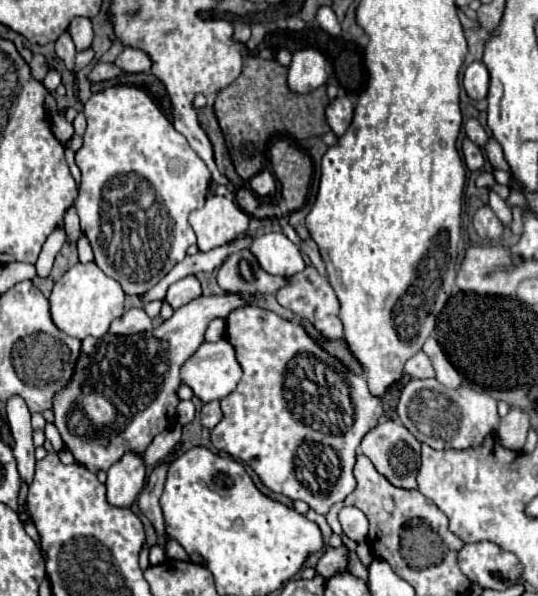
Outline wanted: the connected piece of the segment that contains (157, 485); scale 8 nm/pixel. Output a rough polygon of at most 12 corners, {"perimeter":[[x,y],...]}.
{"perimeter":[[167,466],[155,468],[139,494],[139,508],[165,550],[167,526],[159,508]]}

